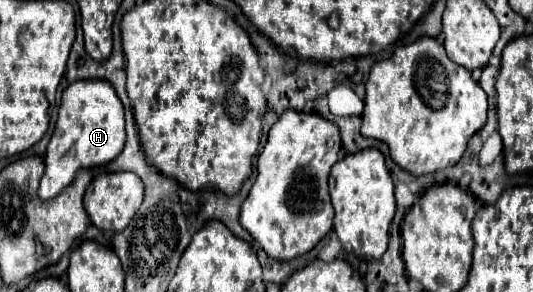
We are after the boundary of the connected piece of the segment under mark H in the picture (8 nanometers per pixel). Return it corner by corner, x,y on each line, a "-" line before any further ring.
100,79
76,81
68,85
62,93
56,129
44,157
46,173
40,181
38,197
40,199
56,197
64,187
70,185
80,167
94,167
108,163
110,159
114,159
114,155
118,155
118,151
122,151
124,143
126,143
124,111
120,99
116,97
114,87
108,81

